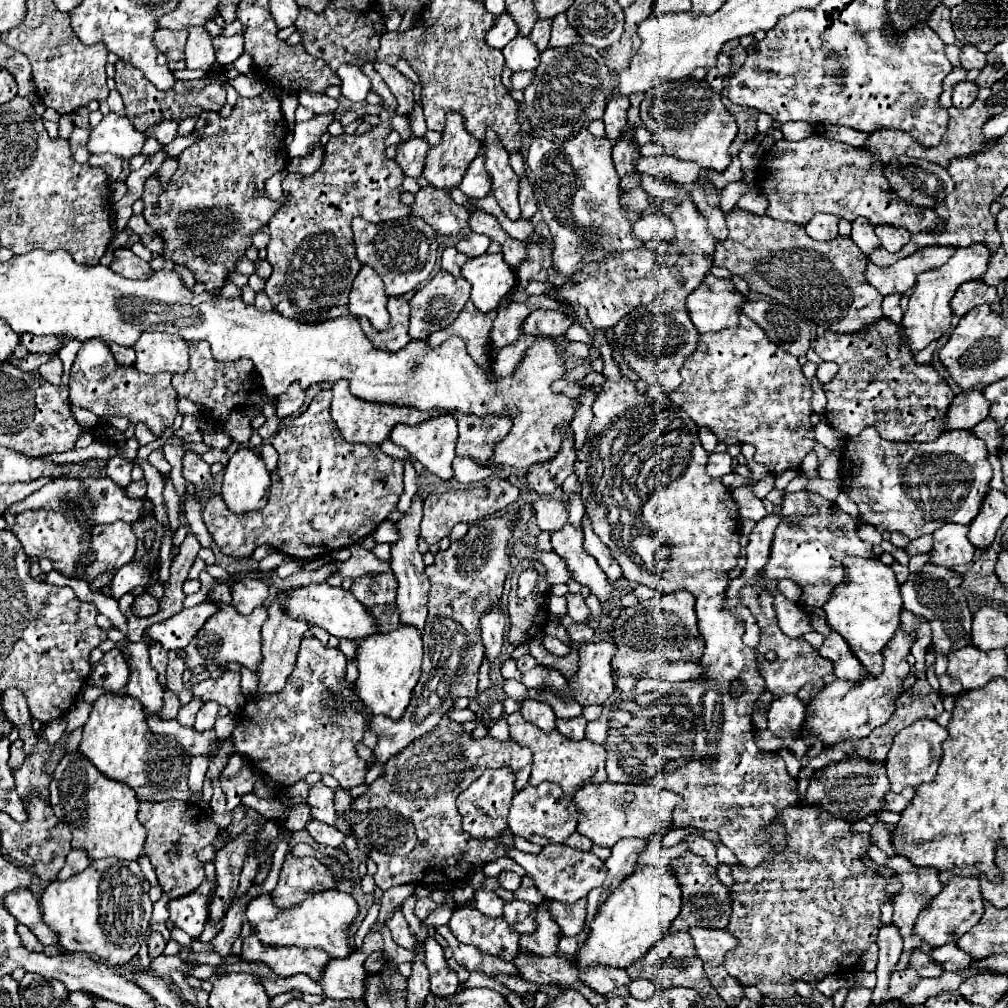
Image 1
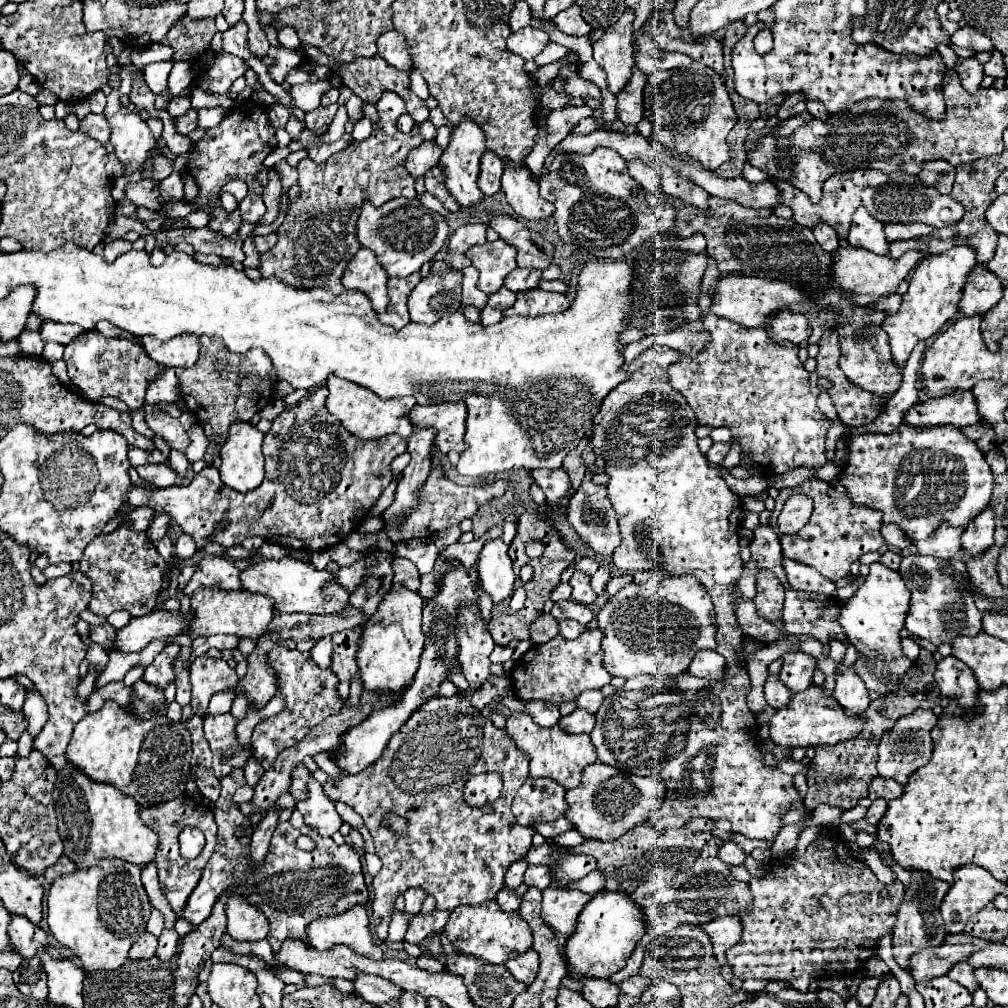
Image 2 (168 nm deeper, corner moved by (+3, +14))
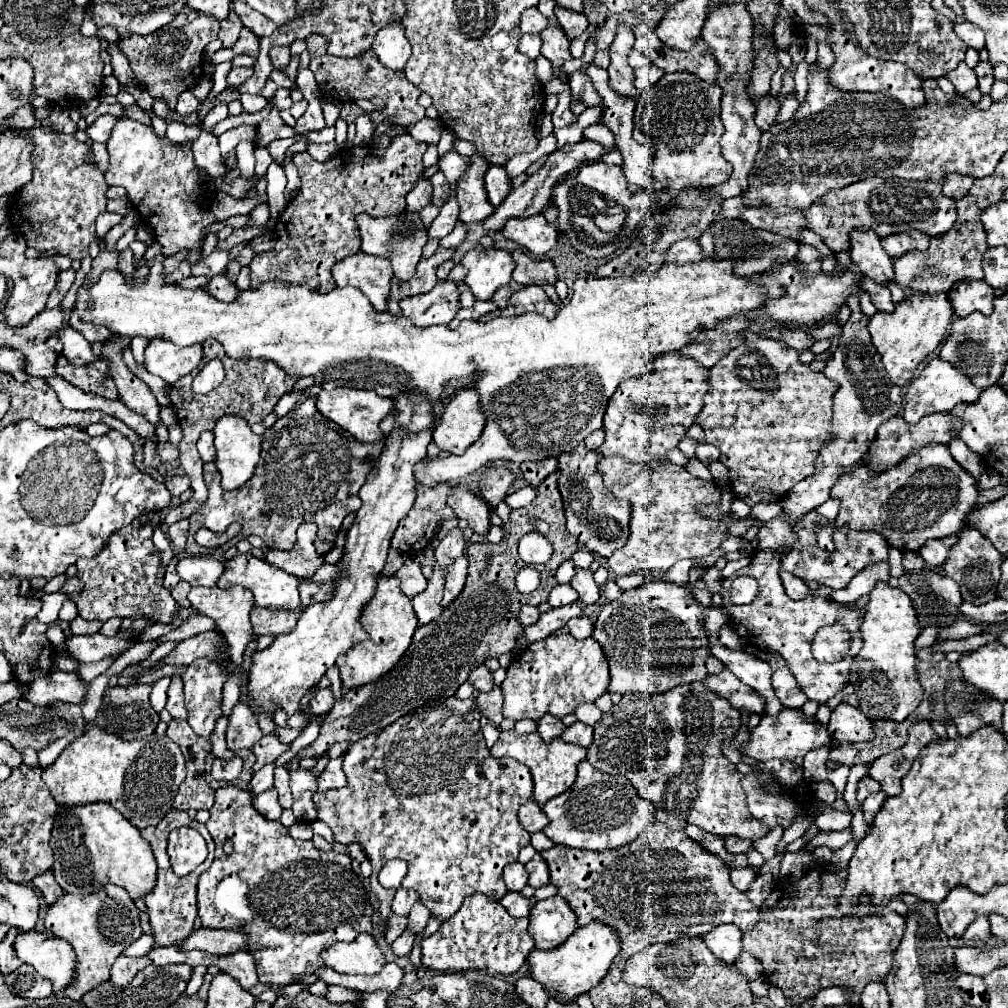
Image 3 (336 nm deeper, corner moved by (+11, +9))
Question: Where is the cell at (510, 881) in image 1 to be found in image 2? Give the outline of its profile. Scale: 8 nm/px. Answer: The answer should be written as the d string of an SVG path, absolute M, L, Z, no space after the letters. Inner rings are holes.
M525 860L513 862L513 864L507 868L507 872L505 872L505 886L507 886L509 890L515 890L515 888L523 882L525 870L527 870L527 862L525 862Z

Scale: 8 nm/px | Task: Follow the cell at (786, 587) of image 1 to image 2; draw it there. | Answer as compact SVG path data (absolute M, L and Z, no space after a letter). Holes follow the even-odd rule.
M783 560L783 568L787 572L787 580L791 584L791 588L795 590L805 590L805 592L815 592L815 594L825 594L825 596L833 596L835 594L835 584L829 582L827 578L821 578L821 574L817 574L817 570L795 562L795 560Z

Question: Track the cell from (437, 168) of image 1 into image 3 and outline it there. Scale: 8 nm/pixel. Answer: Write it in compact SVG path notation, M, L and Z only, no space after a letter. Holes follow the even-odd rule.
M481 155L471 157L471 167L459 179L457 185L457 201L459 201L459 219L465 223L479 223L485 221L495 213L493 205L487 199L485 191L485 173L489 169L489 163Z

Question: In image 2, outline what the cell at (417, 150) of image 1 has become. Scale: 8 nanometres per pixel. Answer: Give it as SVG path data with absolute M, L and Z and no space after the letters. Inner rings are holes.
M425 140L421 146L413 148L409 154L407 154L407 160L405 160L405 170L417 178L417 176L423 176L429 168L437 166L437 158L441 156L441 148L435 144L435 142L429 142Z

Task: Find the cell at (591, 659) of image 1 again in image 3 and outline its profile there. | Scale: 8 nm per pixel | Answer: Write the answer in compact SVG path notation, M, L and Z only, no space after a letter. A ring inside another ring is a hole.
M569 633L551 635L545 641L529 643L527 649L521 651L507 667L507 679L501 685L505 697L503 715L513 721L539 721L545 713L565 717L583 703L595 703L607 687L609 665L595 639L575 639Z

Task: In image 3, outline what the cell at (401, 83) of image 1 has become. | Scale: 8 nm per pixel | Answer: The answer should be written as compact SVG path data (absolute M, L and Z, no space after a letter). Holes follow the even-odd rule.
M401 21L383 27L371 45L379 61L389 69L403 69L411 57L411 45L405 37L405 27Z

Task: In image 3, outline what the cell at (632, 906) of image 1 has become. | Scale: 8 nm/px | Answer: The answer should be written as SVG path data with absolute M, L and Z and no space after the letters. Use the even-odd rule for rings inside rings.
M589 923L585 927L579 927L561 947L555 947L551 951L533 949L527 957L529 973L531 977L545 987L545 991L555 997L559 1003L571 1003L579 995L593 989L609 971L611 961L621 949L621 941L617 939L617 933L611 927L605 927L603 923Z

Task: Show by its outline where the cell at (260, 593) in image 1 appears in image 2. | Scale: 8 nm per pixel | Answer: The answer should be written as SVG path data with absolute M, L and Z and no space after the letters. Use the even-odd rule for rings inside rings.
M205 556L197 564L197 570L183 592L189 596L199 586L213 586L219 590L243 590L239 574L241 570L235 568L231 560L225 560L223 556Z

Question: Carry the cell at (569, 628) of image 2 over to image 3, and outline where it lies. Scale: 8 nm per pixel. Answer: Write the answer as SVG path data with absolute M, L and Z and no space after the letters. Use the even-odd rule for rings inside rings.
M587 615L573 617L573 621L569 621L567 627L569 627L569 631L571 631L571 635L575 639L587 639L593 633L593 623L591 623L591 619Z

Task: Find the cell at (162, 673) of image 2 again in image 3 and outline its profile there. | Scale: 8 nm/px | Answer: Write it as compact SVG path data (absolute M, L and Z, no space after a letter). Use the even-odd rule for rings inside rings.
M163 677L159 681L153 683L153 691L151 691L151 707L161 713L165 709L165 703L167 703L167 687L169 687L169 677Z

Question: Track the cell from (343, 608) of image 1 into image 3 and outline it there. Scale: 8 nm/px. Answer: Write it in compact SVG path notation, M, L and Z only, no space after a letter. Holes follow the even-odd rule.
M235 553L233 557L225 559L223 563L225 571L217 581L217 587L233 587L233 585L241 585L247 587L253 593L255 605L257 607L265 607L265 609L289 609L293 611L293 607L299 607L299 579L285 573L283 569L269 565L265 559L255 557L253 553Z

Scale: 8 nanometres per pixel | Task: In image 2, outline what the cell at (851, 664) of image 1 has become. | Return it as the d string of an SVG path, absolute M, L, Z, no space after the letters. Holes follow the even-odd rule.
M853 666L845 668L845 670L837 668L833 696L837 696L837 702L841 702L841 706L845 706L845 710L853 710L853 714L861 714L869 706L865 682L857 676Z

